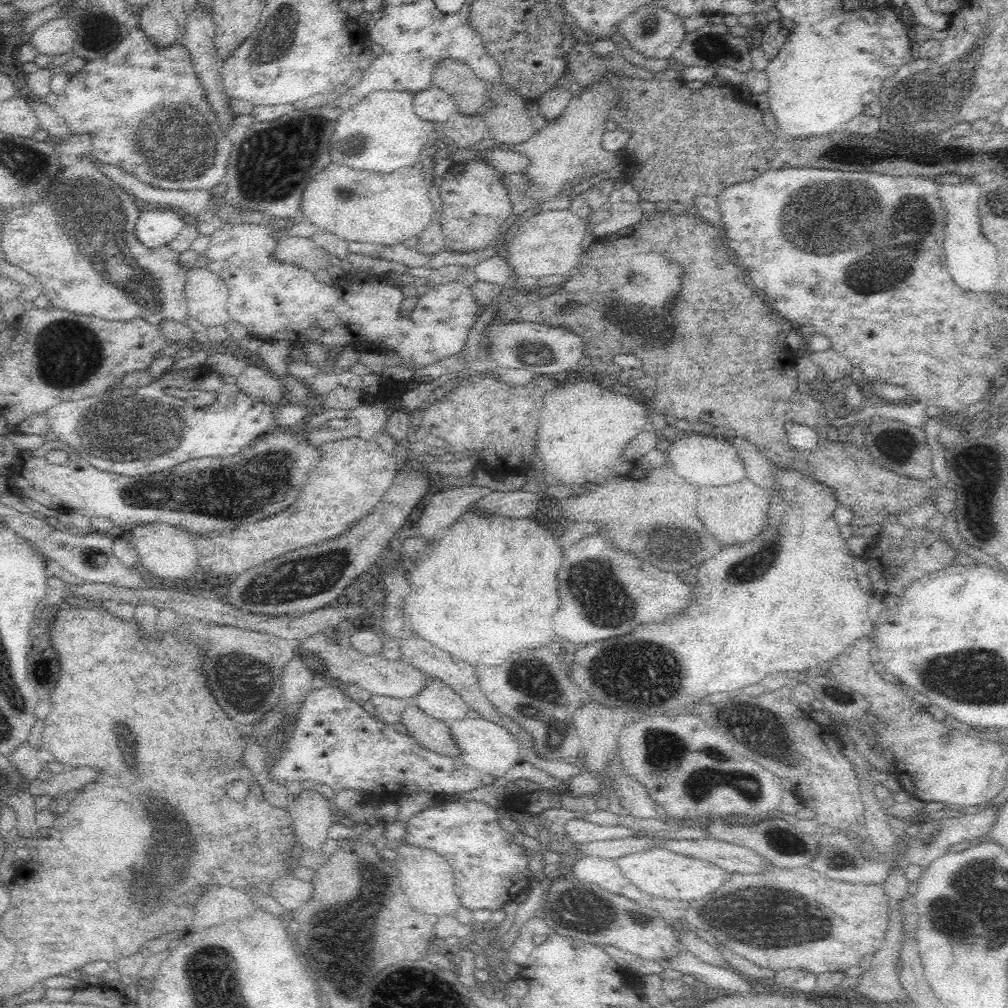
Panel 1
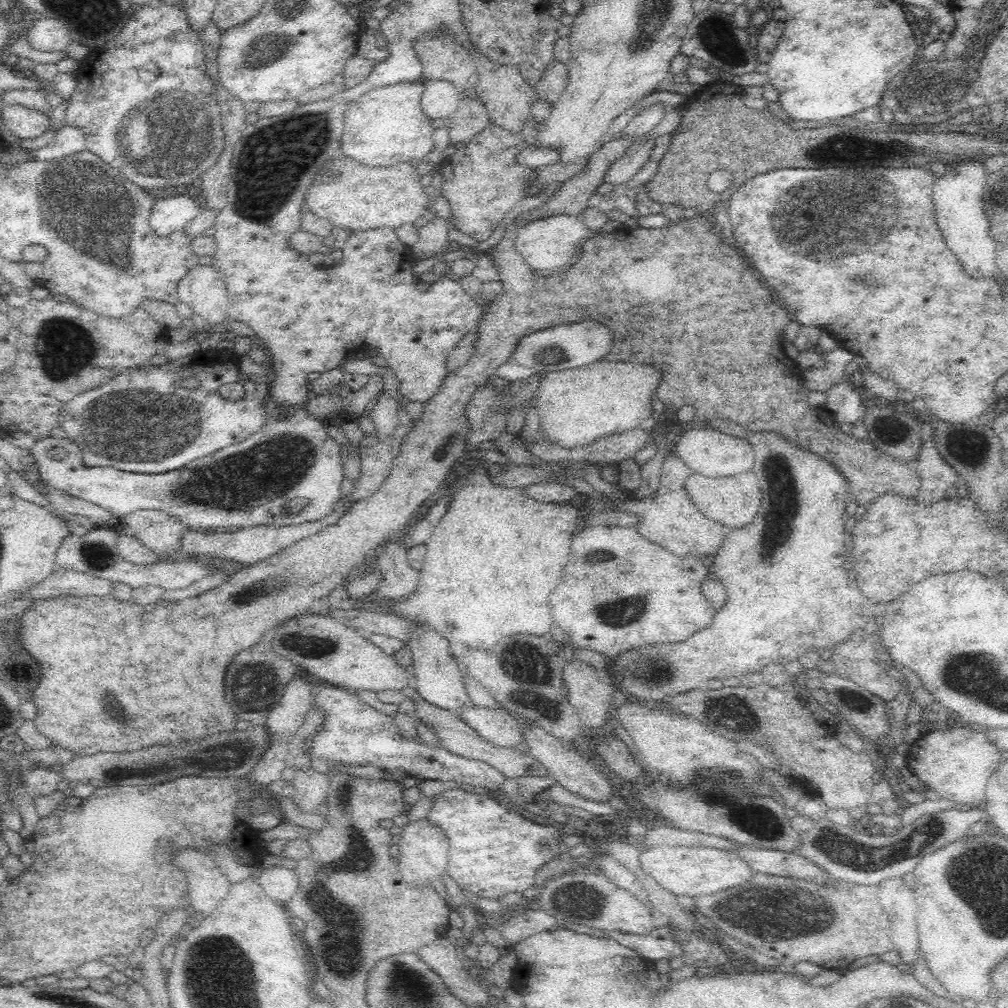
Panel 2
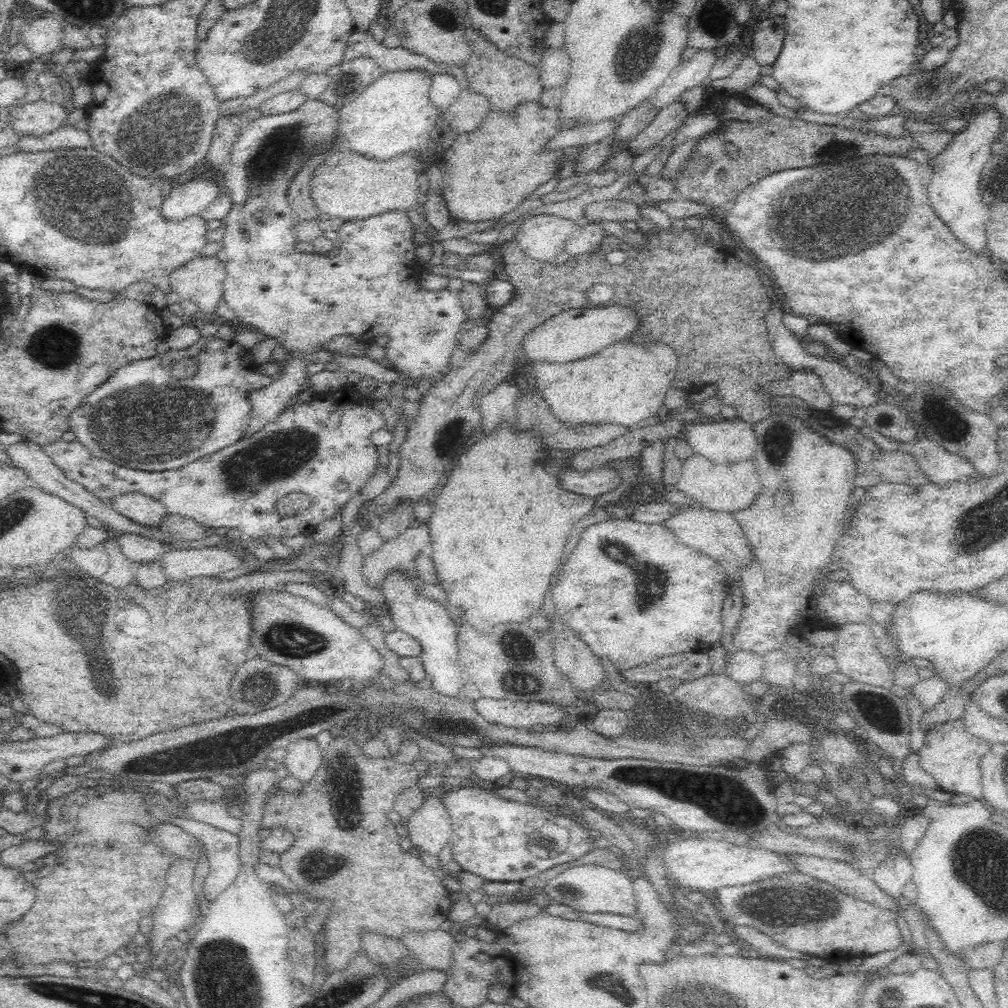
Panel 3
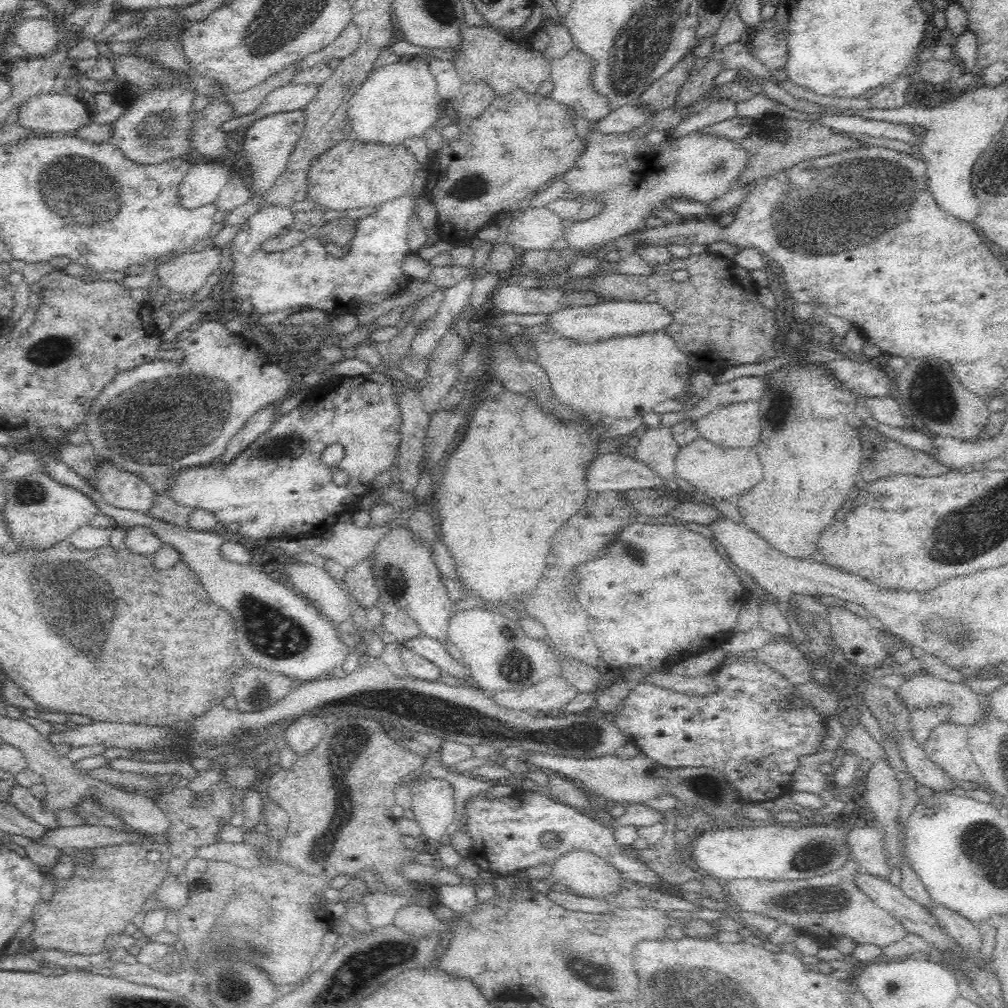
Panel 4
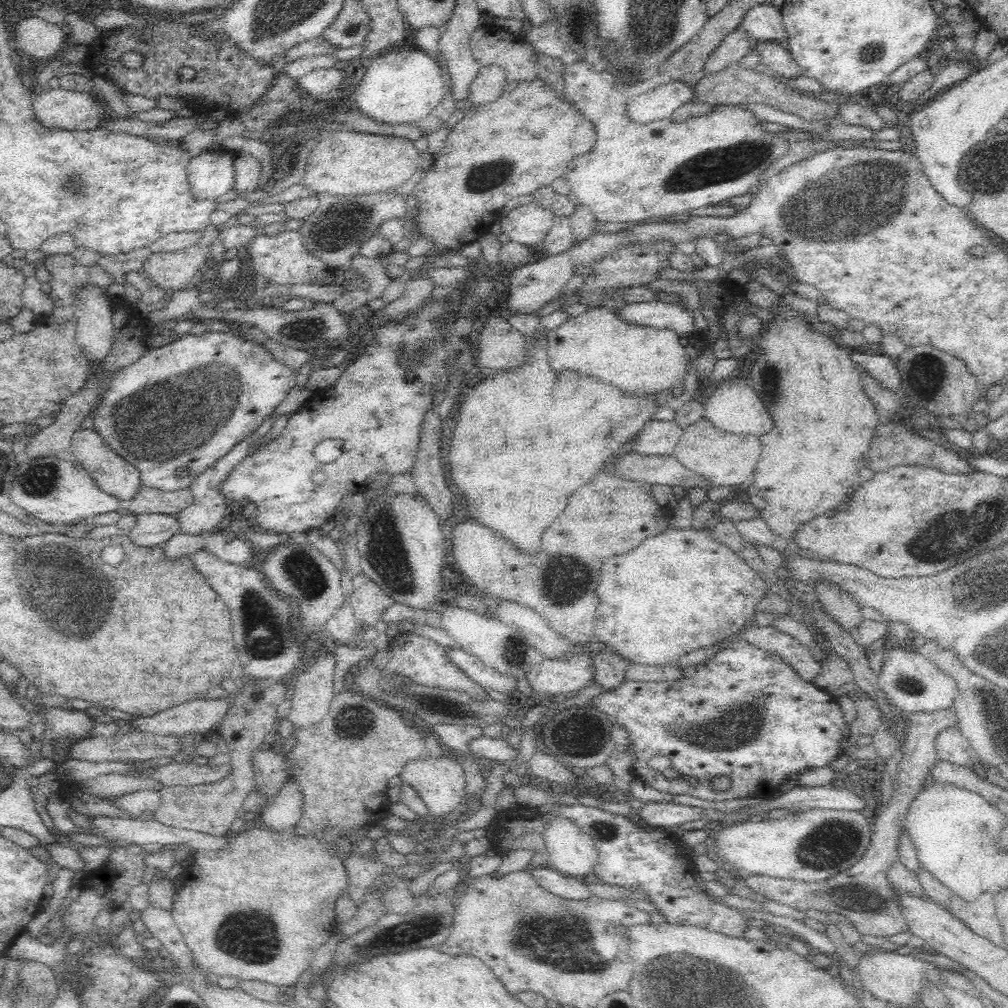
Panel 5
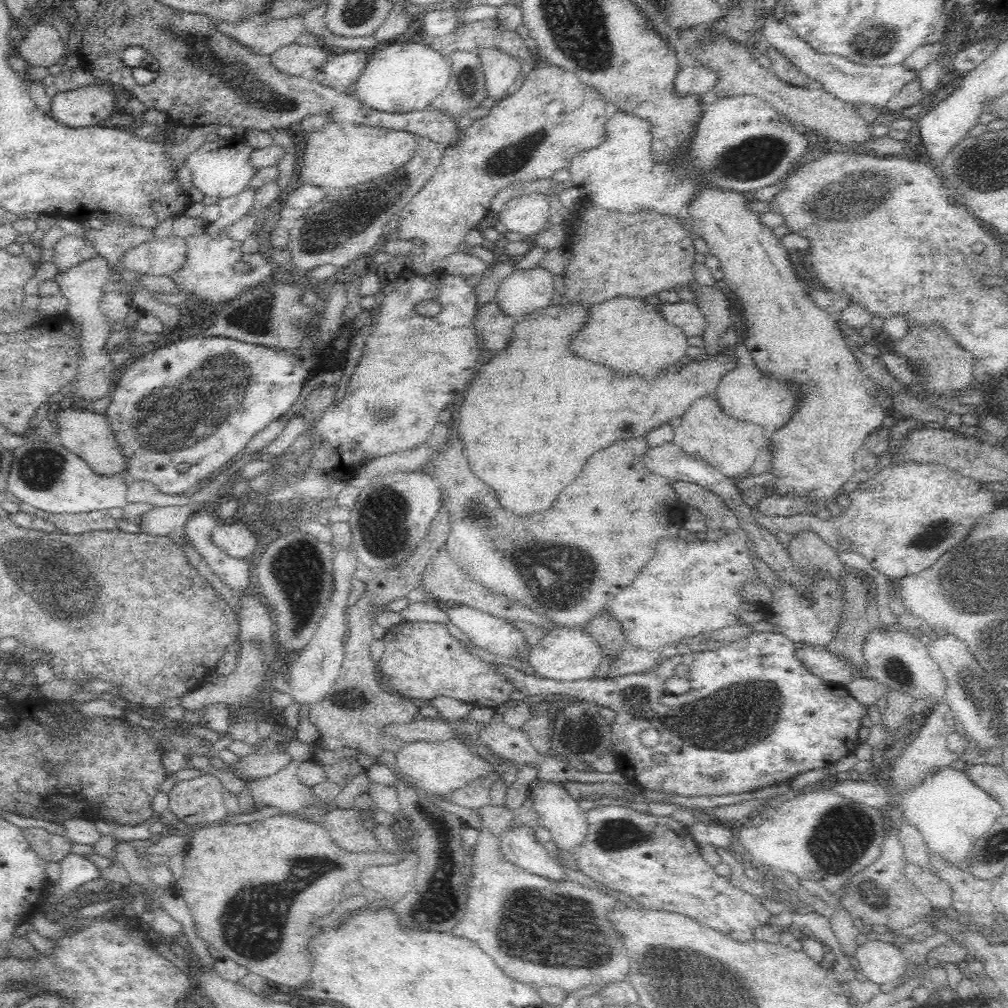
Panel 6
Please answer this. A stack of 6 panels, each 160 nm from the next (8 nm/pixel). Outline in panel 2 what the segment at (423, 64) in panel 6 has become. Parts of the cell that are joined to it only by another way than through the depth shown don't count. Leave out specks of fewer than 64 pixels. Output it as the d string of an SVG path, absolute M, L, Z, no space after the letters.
M425 81L401 82L370 89L359 97L344 114L340 138L340 156L352 158L369 167L384 167L411 160L423 159L434 148L432 139L436 123L424 116L420 108Z

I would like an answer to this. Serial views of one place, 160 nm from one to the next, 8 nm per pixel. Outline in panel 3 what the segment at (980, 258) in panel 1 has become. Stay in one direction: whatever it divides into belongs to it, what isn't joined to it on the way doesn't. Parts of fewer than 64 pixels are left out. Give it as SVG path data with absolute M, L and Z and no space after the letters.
M980 106L978 111L968 112L968 125L958 131L952 142L935 158L931 159L933 169L931 181L927 186L929 204L936 216L952 230L952 234L968 246L972 252L986 252L986 220L988 208L982 202L978 188L982 169L991 157L990 148L1006 127L1002 115L994 106Z

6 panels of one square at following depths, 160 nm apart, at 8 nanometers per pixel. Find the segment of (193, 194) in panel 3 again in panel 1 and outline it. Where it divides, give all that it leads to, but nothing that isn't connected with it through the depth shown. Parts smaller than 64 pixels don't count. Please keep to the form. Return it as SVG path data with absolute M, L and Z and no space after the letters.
M172 209L148 210L136 218L134 234L148 249L168 245L184 227L184 221Z

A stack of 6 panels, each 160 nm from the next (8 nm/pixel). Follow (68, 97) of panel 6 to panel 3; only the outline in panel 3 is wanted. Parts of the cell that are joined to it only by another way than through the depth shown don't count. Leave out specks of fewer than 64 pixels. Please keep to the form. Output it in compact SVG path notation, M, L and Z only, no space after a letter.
M44 99L10 107L9 128L19 135L35 137L54 132L64 125L70 109L61 103L51 103Z

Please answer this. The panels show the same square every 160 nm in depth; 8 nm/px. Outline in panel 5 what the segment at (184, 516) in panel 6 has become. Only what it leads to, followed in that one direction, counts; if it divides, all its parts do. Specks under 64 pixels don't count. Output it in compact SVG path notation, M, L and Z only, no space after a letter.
M137 514L136 524L126 535L129 540L141 548L162 546L179 532L178 517L167 514Z

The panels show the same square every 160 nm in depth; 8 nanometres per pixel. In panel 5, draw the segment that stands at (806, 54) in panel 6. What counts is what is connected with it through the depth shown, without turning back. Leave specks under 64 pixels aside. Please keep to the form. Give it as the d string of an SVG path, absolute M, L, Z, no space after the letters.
M752 4L752 8L748 8L742 16L739 26L756 40L779 42L788 50L788 33L784 32L781 9L772 4Z

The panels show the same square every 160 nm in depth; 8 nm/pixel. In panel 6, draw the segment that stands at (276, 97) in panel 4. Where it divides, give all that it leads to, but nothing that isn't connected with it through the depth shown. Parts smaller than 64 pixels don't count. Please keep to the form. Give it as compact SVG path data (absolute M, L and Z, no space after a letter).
M363 49L332 54L327 62L313 73L318 83L327 84L336 90L351 90L368 63L368 54Z

